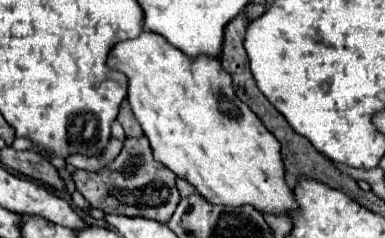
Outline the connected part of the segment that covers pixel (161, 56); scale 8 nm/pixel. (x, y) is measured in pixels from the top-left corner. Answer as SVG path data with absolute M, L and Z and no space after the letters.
M141 31L139 37L135 39L127 39L127 41L119 41L117 45L113 45L113 49L109 51L109 57L107 57L107 67L115 69L115 71L121 71L125 77L127 77L127 101L131 105L131 111L133 115L137 117L145 137L149 139L151 143L151 149L155 153L155 159L161 161L163 165L167 165L177 177L183 177L187 179L189 183L195 185L197 193L207 197L207 201L213 201L215 205L253 205L255 209L259 209L261 213L267 211L267 213L289 213L291 209L295 209L295 199L293 199L293 191L287 189L285 181L283 181L283 161L281 161L281 153L279 153L279 141L273 137L273 133L269 133L265 129L265 125L261 123L261 119L235 95L235 89L233 89L233 81L231 81L231 75L223 69L221 65L221 59L217 57L211 57L211 55L199 55L199 57L189 57L185 55L181 49L173 47L163 35L159 33L153 33L153 31Z

